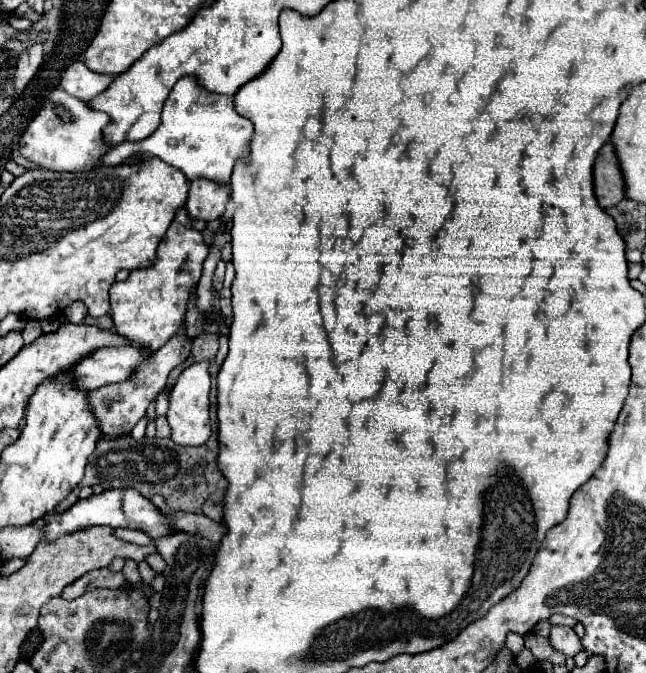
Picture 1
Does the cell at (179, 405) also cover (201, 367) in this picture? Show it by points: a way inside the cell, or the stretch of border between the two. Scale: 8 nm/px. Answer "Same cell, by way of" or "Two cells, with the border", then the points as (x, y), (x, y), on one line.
Same cell, by way of (180, 405)

